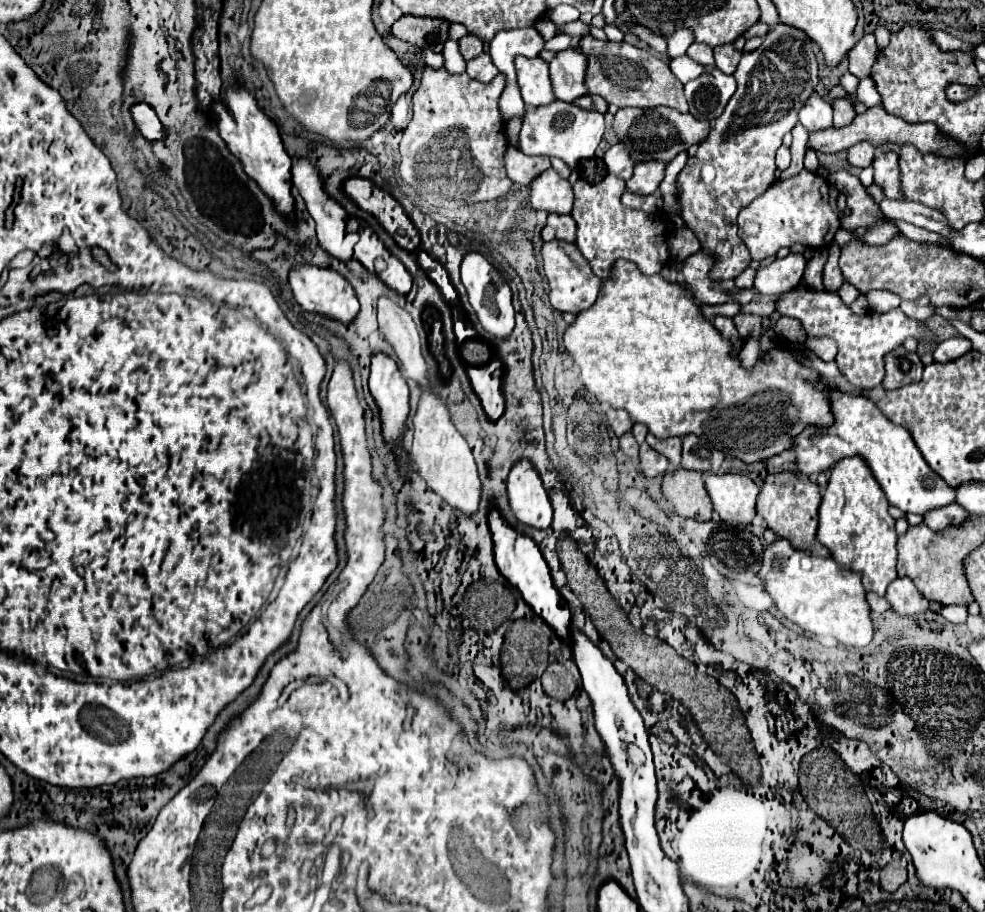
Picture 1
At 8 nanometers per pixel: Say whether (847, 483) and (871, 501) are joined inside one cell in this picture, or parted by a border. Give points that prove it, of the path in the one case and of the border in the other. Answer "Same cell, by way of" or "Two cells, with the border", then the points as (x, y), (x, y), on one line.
Same cell, by way of (854, 494), (866, 494)

